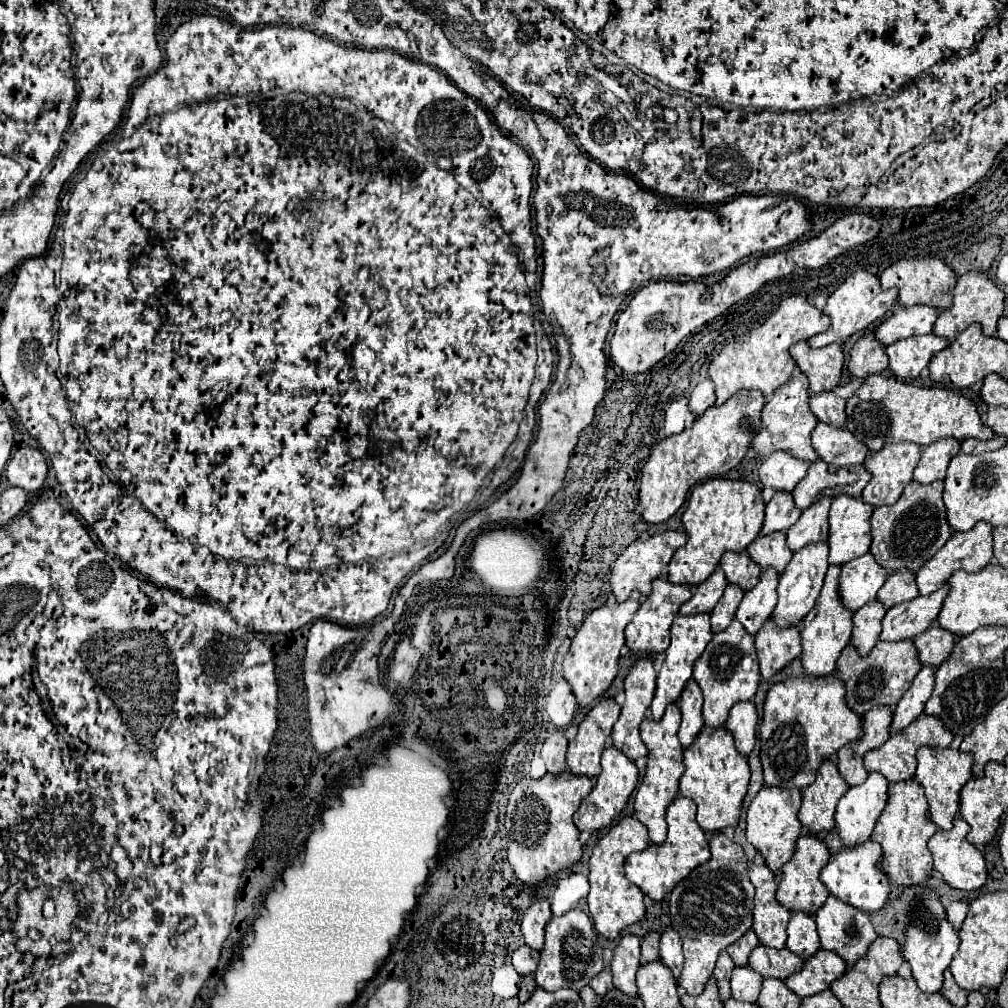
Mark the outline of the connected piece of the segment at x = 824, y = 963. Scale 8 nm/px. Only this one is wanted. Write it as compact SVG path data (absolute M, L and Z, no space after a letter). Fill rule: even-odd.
M820 949L818 955L808 959L808 963L804 963L804 971L800 971L800 975L792 975L792 979L788 979L786 987L800 999L812 997L820 991L830 989L832 981L840 979L844 971L846 971L844 959L832 955L832 951Z

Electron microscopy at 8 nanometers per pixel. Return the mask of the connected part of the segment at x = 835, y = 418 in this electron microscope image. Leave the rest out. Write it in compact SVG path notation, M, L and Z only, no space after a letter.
M826 391L824 395L812 395L810 397L810 411L816 415L818 421L828 423L832 427L842 427L846 421L844 413L844 399L838 399L832 391Z

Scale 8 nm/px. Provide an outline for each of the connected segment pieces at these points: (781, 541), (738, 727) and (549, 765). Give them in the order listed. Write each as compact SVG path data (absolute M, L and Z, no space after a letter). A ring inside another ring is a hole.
M772 533L772 535L762 535L758 537L748 549L746 549L748 557L760 567L772 567L778 575L782 575L782 571L786 569L786 565L792 559L792 553L788 551L786 545L786 535L784 533Z
M752 701L736 703L724 727L732 731L736 749L742 755L748 755L756 745L756 731L758 731L758 713L754 703Z
M554 731L542 745L542 759L546 763L546 771L560 775L562 771L566 771L566 747L568 741L564 737L562 731Z

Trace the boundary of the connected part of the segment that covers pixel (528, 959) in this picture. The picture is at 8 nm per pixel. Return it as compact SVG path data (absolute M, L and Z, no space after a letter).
M522 945L512 953L512 965L520 975L532 975L538 967L538 951L532 951L530 947Z

